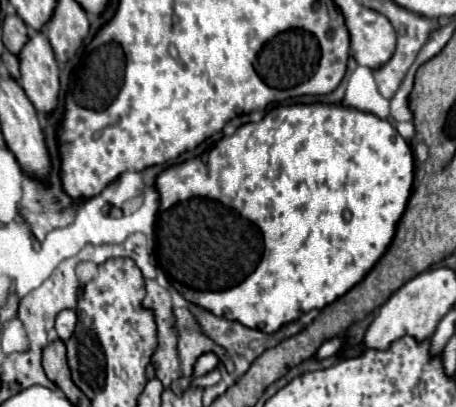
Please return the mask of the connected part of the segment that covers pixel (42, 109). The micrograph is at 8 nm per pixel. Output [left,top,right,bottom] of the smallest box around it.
[19,31,59,115]

